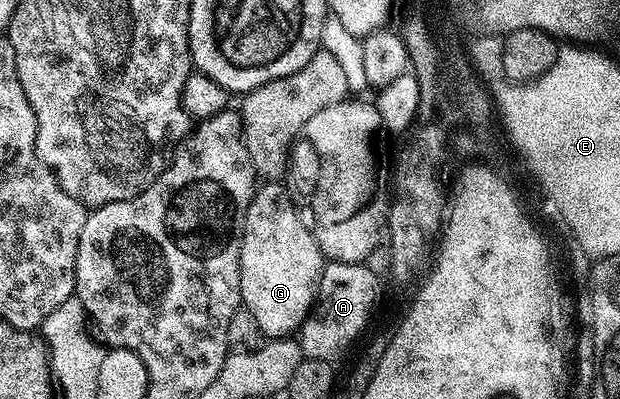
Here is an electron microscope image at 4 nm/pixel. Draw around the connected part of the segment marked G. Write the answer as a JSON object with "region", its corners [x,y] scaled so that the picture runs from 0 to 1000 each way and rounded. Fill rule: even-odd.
{"region":[[[427,459],[398,519],[389,612],[389,759],[411,789],[434,850],[477,837],[505,774],[518,677],[527,654],[505,594],[494,546],[479,536],[466,484],[453,459]],[[492,551],[492,554],[490,554]]]}

